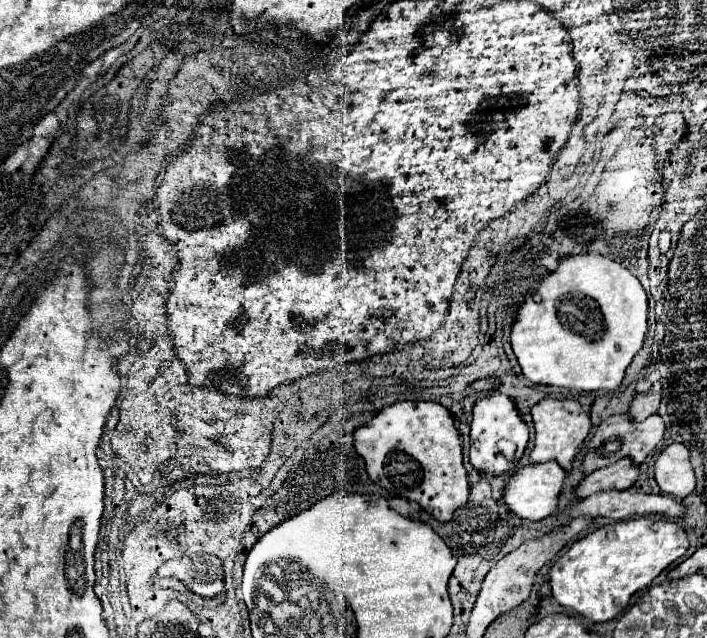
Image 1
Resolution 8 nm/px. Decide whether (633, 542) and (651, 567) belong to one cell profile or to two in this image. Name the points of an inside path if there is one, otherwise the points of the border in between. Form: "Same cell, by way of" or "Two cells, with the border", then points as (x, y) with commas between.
Same cell, by way of (650, 559)

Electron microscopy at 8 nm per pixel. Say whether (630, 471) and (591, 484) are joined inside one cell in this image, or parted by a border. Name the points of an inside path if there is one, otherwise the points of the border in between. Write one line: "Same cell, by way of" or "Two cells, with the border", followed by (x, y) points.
Same cell, by way of (592, 480)

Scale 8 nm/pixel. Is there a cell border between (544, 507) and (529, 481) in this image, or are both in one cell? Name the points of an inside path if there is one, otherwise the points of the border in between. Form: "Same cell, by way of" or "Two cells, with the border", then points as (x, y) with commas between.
Same cell, by way of (536, 494)

